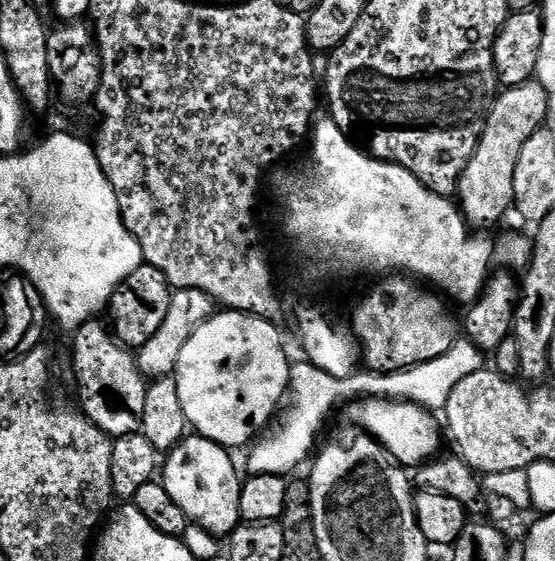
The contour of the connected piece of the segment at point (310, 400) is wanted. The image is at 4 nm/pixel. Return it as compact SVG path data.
M459 340L447 352L443 352L443 356L435 356L435 360L409 366L406 370L394 370L390 375L354 372L347 377L337 378L307 360L294 361L290 365L289 374L291 406L283 418L280 430L271 438L260 439L250 449L252 452L247 462L248 473L287 476L299 464L305 460L307 462L323 422L341 402L348 403L366 397L388 398L416 402L430 412L444 411L451 392L455 390L455 384L482 370L486 365L485 358L486 355L474 342Z

